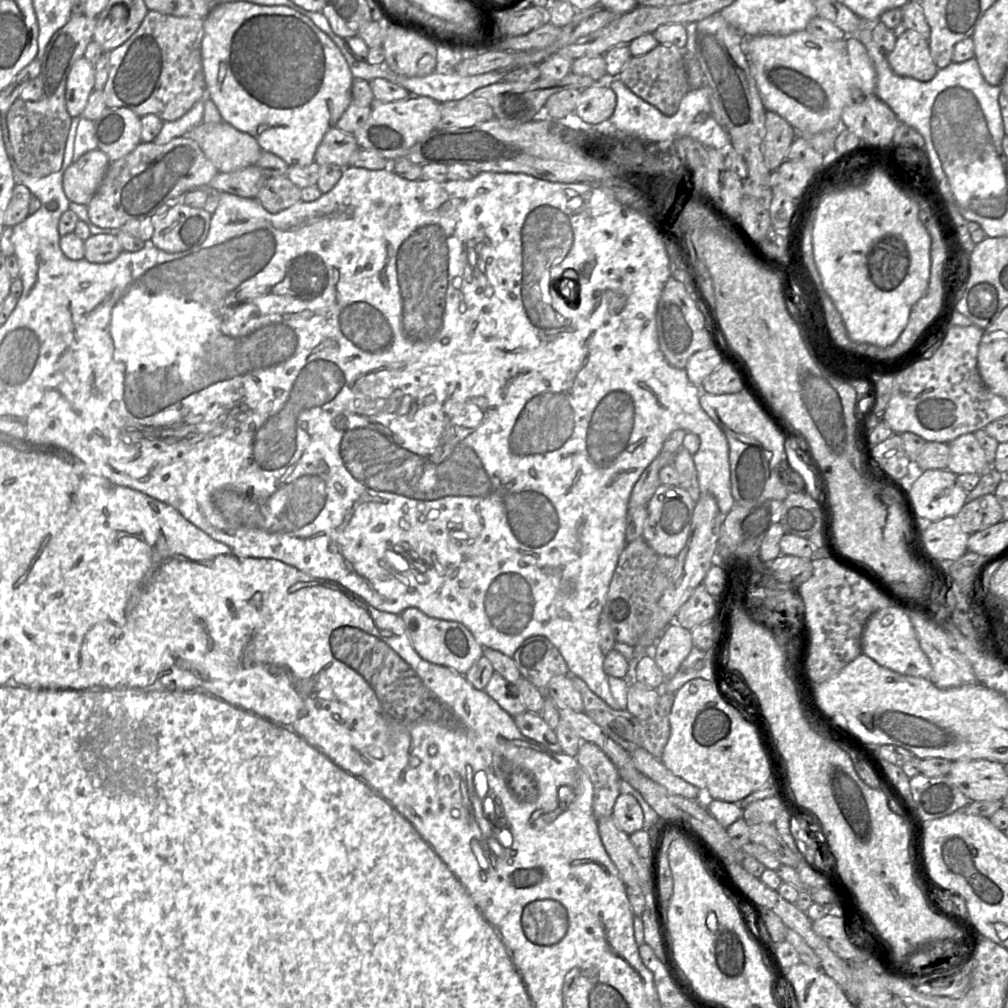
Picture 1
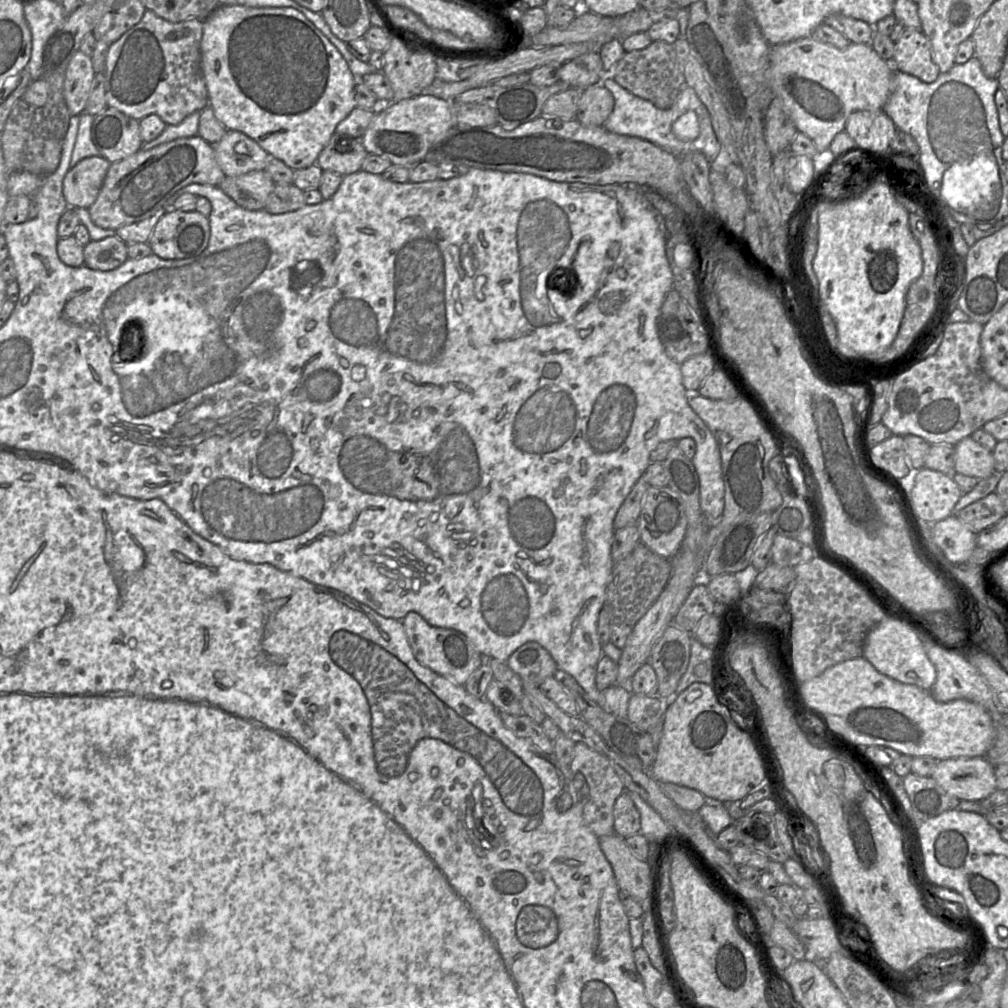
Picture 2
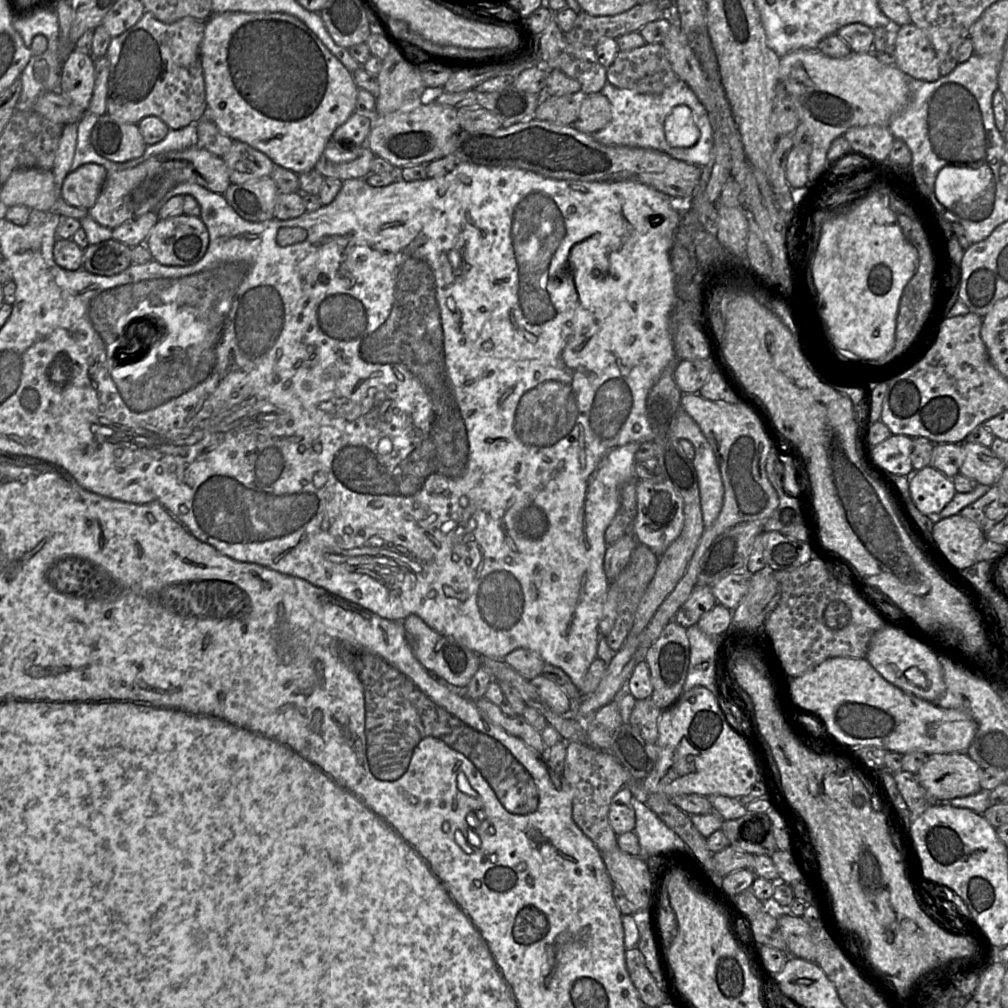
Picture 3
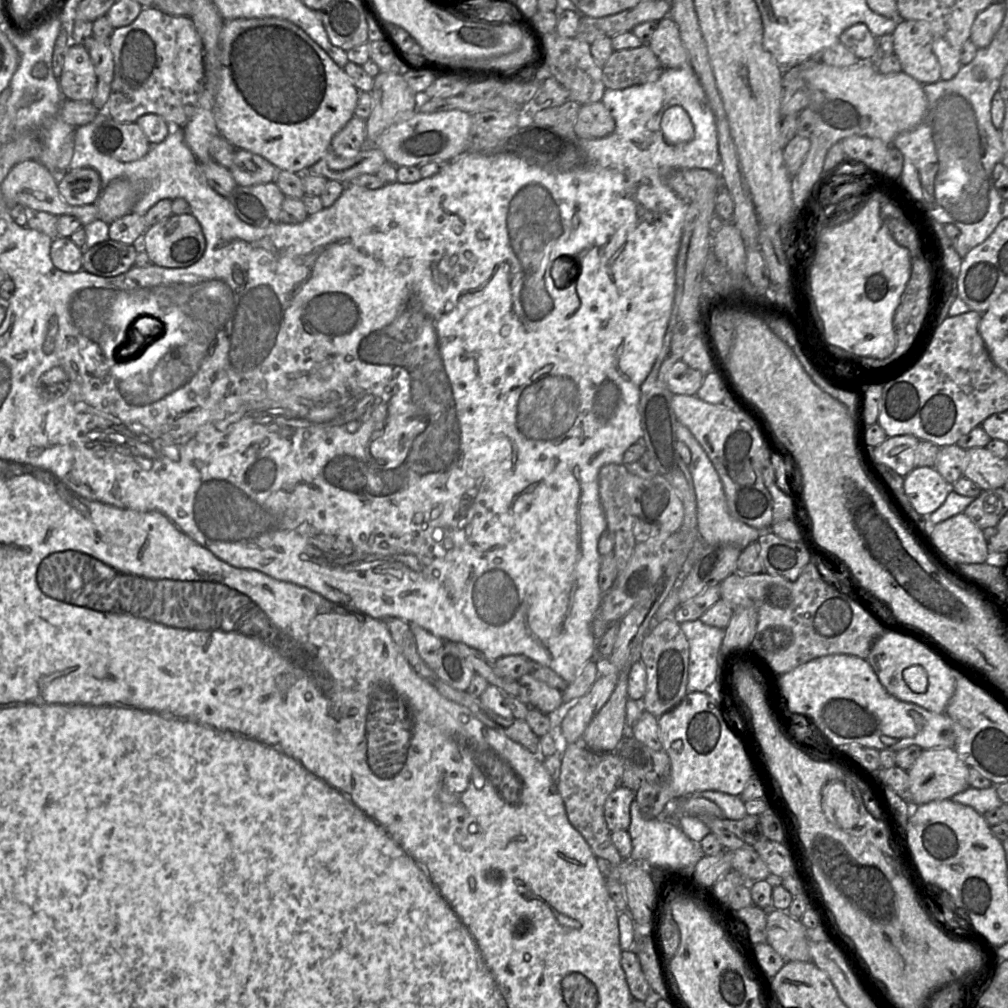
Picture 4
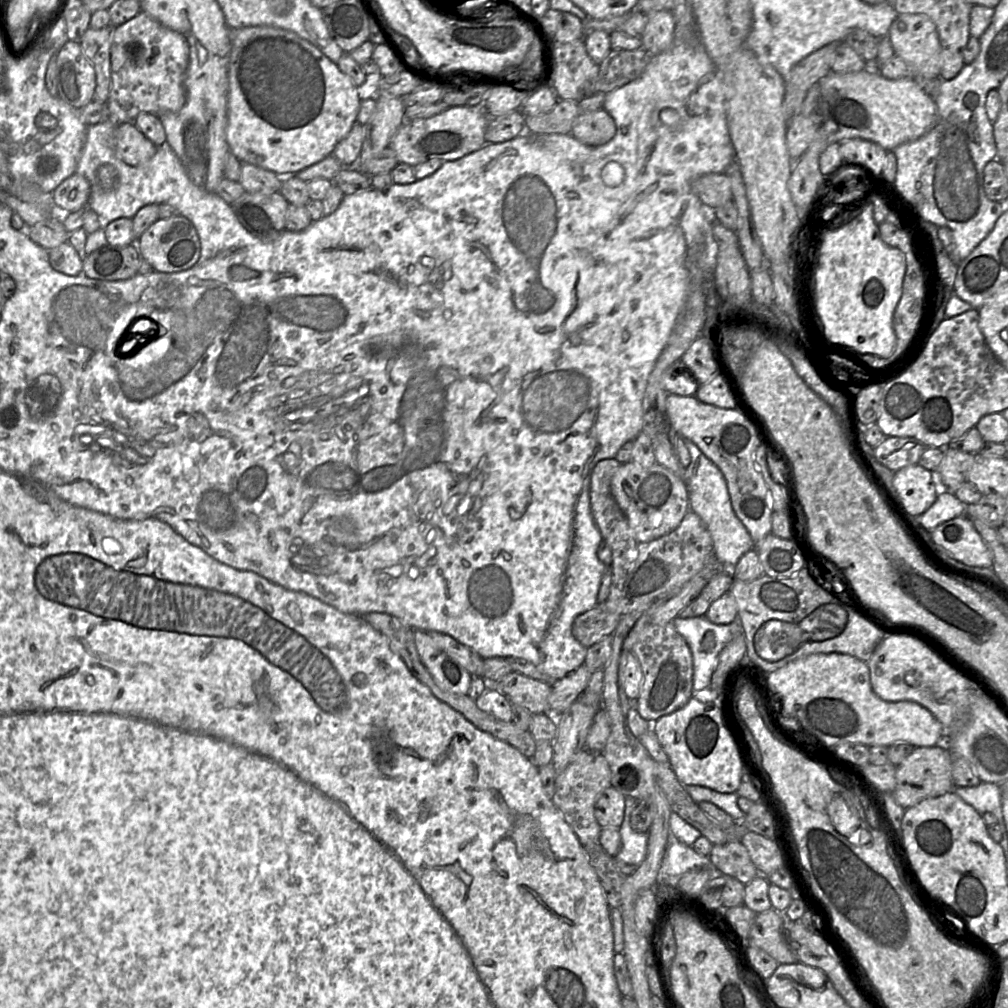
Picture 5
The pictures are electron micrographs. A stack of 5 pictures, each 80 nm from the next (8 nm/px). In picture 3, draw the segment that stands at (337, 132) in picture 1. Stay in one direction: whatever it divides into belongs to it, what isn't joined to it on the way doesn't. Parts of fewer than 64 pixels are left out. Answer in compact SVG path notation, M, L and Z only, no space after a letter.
M331 137L314 168L324 178L337 178L344 182L366 178L371 173L374 158L374 153L367 145L342 148Z

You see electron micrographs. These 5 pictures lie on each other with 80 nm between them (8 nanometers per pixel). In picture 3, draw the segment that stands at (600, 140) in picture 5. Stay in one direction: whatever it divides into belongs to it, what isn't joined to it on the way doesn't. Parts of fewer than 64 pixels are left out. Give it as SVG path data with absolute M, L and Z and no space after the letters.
M601 92L581 95L578 117L573 126L592 135L605 128L611 119L611 104Z

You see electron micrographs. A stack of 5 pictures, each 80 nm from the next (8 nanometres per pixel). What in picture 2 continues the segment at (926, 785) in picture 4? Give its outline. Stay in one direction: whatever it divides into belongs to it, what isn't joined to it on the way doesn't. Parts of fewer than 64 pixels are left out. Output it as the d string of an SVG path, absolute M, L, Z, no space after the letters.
M957 757L937 761L931 777L960 801L981 801L997 790L995 768L984 757Z

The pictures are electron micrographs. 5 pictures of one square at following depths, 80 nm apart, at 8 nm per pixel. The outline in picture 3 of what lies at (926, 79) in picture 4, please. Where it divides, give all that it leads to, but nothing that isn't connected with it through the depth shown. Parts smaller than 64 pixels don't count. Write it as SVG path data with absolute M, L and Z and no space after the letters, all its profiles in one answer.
M913 24L900 26L894 47L896 67L907 76L930 83L940 78L936 52L921 29Z

